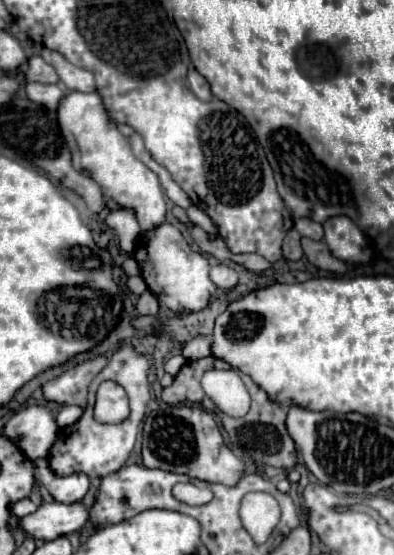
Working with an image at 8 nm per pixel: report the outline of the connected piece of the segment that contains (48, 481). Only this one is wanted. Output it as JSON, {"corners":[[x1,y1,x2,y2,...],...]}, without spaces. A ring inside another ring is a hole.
{"corners":[[47,459,35,461,35,477,41,481,41,485,47,487,47,491,53,495,55,501,61,503,75,503,85,497,89,491,89,477,83,473,73,473,69,477,57,477,51,469]]}

